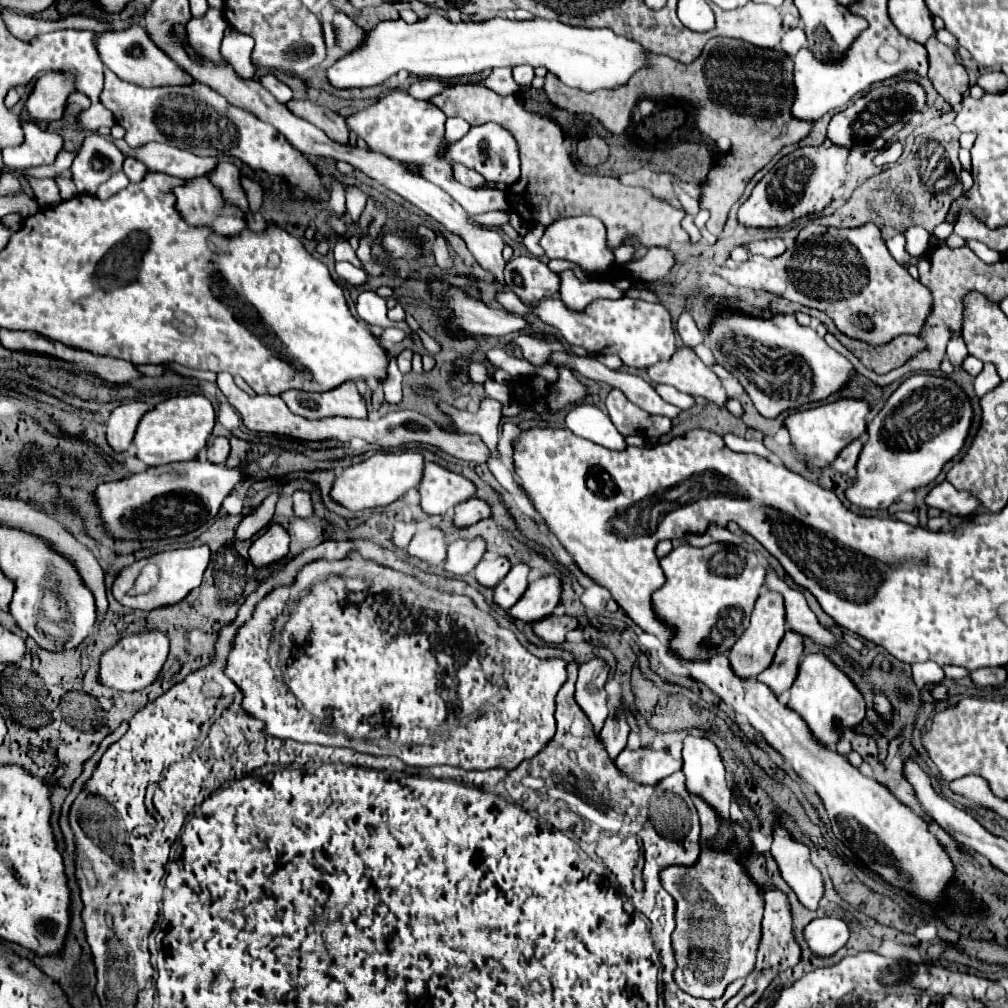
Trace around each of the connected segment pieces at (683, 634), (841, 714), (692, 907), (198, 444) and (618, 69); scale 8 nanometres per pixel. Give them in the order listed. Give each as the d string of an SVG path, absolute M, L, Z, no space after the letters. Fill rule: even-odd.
M689 543L679 545L669 555L661 559L661 567L665 571L667 583L653 593L655 613L671 623L677 629L673 639L673 651L683 659L709 659L715 653L725 653L729 647L743 635L745 627L749 627L749 615L753 611L753 603L763 587L769 563L765 557L753 549L737 547L729 543L711 543L707 547L689 547Z
M811 653L801 661L787 705L807 721L813 735L825 745L835 745L845 727L857 727L865 717L863 693L825 653Z
M691 795L691 799L701 819L701 855L693 867L665 867L665 871L661 871L661 885L675 899L677 925L671 939L677 969L673 979L693 997L719 999L729 983L747 977L755 967L761 943L763 897L743 865L735 871L725 861L725 849L713 849L709 845L713 839L703 839L707 837L705 833L713 833L713 829L717 829L717 837L723 819L717 819L717 811L713 811L703 799L697 799L697 795ZM741 871L745 871L745 877Z
M205 395L171 397L141 417L141 423L133 439L137 447L135 455L149 467L197 459L199 451L207 443L209 433L213 431L213 425L215 425L215 411Z
M431 13L429 17L415 23L405 23L401 19L379 23L367 33L365 45L361 49L341 57L329 67L327 79L337 89L351 89L379 85L401 69L407 69L415 77L457 79L507 65L547 67L569 87L597 91L625 85L637 69L647 65L647 61L639 43L621 37L611 29L571 27L547 19L509 21L501 17L483 23L451 23L439 13Z

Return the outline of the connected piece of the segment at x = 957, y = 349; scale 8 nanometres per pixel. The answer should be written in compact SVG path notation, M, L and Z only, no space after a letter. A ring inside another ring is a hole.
M955 335L949 339L949 345L947 345L947 357L953 361L953 365L961 365L963 359L967 357L967 347L963 343L963 337L961 335Z

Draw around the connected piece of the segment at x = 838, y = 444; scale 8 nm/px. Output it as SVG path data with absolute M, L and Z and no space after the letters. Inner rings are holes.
M837 399L833 403L823 403L813 409L797 411L785 419L785 425L789 427L789 435L797 451L803 453L811 465L823 467L831 463L845 445L865 433L865 419L869 411L871 405L865 399Z

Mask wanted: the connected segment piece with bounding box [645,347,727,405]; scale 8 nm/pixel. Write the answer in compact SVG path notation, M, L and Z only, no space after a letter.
M689 347L677 349L671 361L657 363L645 373L655 385L667 383L683 393L701 395L715 405L725 405L727 401L727 393L719 377Z

